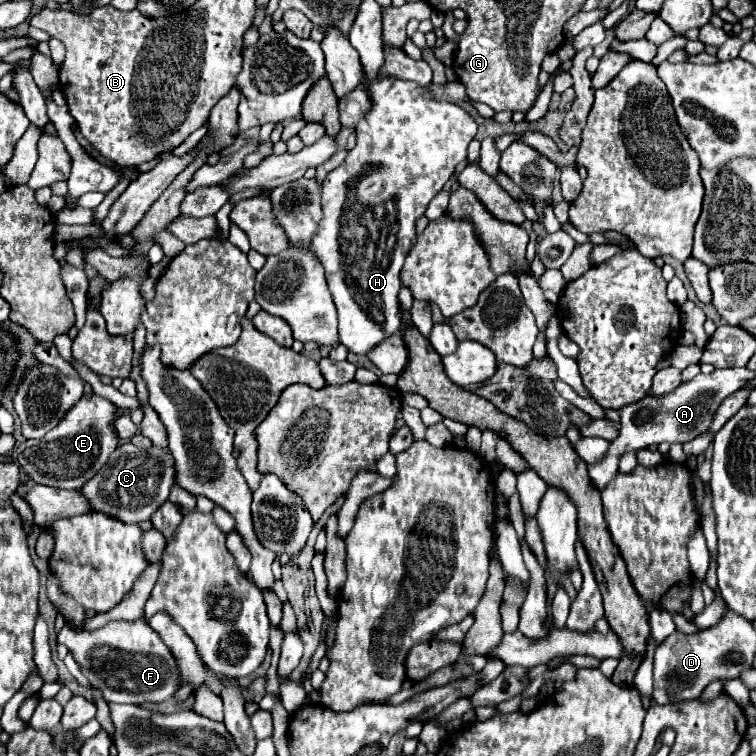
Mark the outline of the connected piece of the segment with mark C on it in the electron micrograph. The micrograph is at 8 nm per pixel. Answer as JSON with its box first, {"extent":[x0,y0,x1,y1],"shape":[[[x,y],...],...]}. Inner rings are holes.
{"extent":[82,442,174,524],"shape":[[[132,442],[120,444],[102,466],[98,476],[92,476],[82,488],[82,496],[90,500],[92,512],[106,512],[126,524],[150,520],[152,512],[158,510],[170,494],[174,484],[174,458],[166,448],[152,446],[148,450],[136,448]]]}

